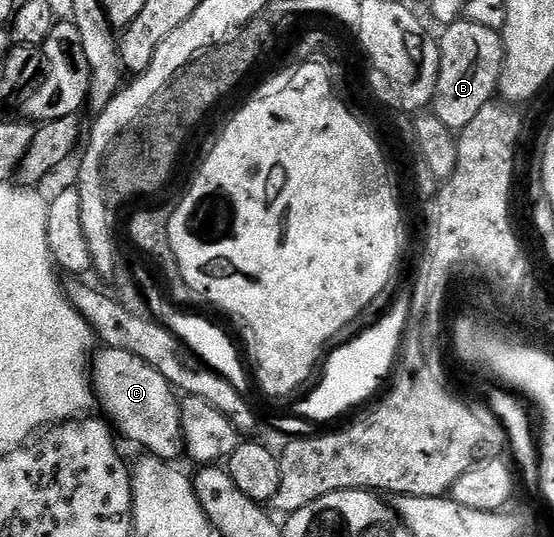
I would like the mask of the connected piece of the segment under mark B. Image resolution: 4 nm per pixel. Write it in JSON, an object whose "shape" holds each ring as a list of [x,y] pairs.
{"shape":[[[463,17],[443,28],[444,36],[438,40],[440,68],[436,95],[430,107],[453,133],[458,133],[482,110],[482,105],[493,102],[500,85],[500,74],[504,68],[504,41],[501,32],[474,25],[474,21]]]}

